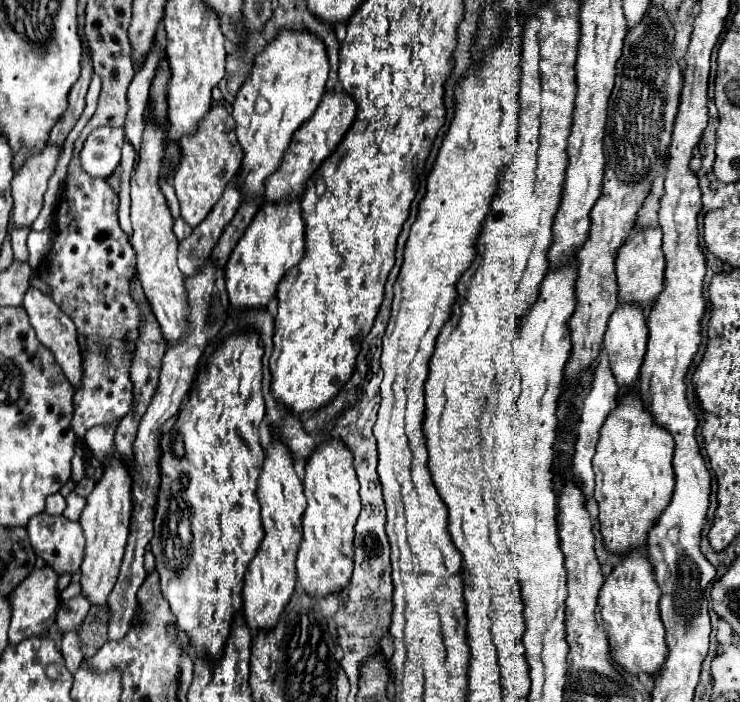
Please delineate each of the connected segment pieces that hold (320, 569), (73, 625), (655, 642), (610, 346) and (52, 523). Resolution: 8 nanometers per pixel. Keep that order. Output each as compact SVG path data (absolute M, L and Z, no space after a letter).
M341 439L323 441L305 467L305 497L307 509L303 513L303 539L297 555L297 577L301 587L313 597L339 593L353 571L353 537L355 523L361 511L359 481L353 469L353 453Z
M75 595L73 599L69 601L63 601L59 605L59 611L57 611L57 623L61 627L61 631L73 631L81 625L81 621L85 619L87 611L89 611L91 603L85 595Z
M643 549L637 553L629 551L605 579L599 593L597 623L607 631L611 657L631 675L647 673L655 677L667 659L665 627L659 619L659 597L661 591L653 579L653 567Z
M623 303L615 315L609 319L607 325L607 333L605 333L605 343L603 343L609 363L611 363L611 371L613 377L617 381L619 387L623 389L631 389L637 383L639 377L639 369L645 357L645 347L647 347L647 327L645 327L645 311L637 305L627 305Z
M39 513L29 519L27 533L35 553L59 575L79 569L85 549L85 537L79 523L73 523L63 515Z

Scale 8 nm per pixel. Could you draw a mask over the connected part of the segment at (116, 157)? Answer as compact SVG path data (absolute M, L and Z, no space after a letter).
M97 127L79 153L81 169L91 177L109 177L121 161L123 139L121 127Z

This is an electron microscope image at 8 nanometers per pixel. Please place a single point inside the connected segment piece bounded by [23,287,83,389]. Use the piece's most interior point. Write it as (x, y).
(54, 328)

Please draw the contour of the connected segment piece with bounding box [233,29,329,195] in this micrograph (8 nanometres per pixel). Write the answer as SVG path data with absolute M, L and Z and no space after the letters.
M281 29L265 49L255 55L251 73L233 103L237 139L245 151L243 163L249 167L249 175L245 175L245 195L249 195L249 191L265 193L265 175L271 175L277 163L281 163L281 155L293 131L315 113L325 93L327 77L327 47L323 39L311 31Z

